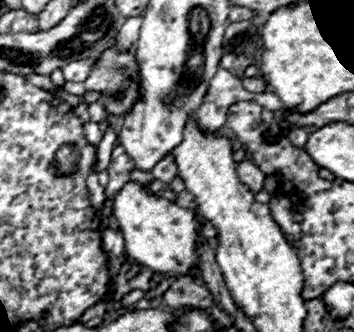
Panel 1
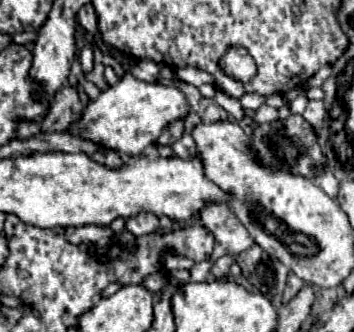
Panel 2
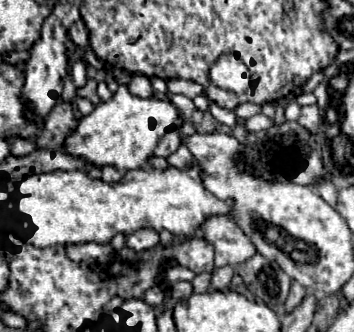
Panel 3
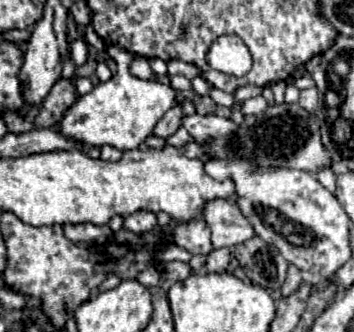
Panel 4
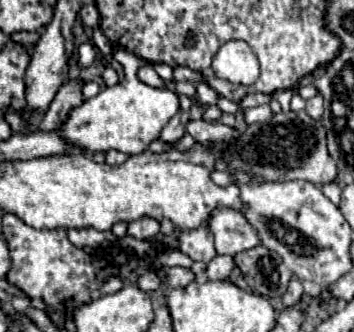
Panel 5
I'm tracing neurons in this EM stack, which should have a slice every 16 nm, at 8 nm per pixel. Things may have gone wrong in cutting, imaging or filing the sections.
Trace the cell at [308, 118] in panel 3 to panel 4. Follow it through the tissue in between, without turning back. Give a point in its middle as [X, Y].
[309, 100]

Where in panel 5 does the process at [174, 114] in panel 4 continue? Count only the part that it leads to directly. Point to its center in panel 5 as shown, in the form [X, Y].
[177, 129]

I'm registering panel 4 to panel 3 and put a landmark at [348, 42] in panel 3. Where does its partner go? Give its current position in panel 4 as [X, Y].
[349, 26]

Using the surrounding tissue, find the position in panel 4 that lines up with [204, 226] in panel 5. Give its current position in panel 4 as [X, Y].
[201, 219]

